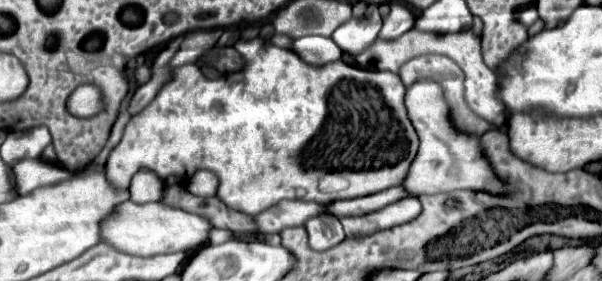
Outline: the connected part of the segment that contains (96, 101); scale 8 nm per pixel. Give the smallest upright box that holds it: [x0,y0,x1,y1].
[68,84,102,118]

